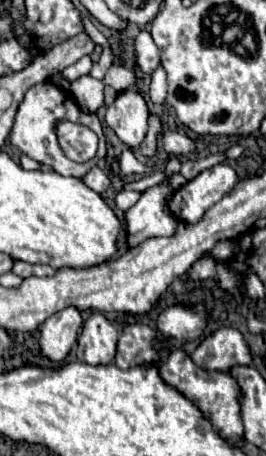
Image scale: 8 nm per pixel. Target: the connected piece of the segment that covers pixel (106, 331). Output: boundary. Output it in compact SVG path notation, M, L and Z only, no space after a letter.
M92 313L82 327L82 335L78 337L76 355L88 365L108 365L114 361L116 345L116 327L102 313Z

